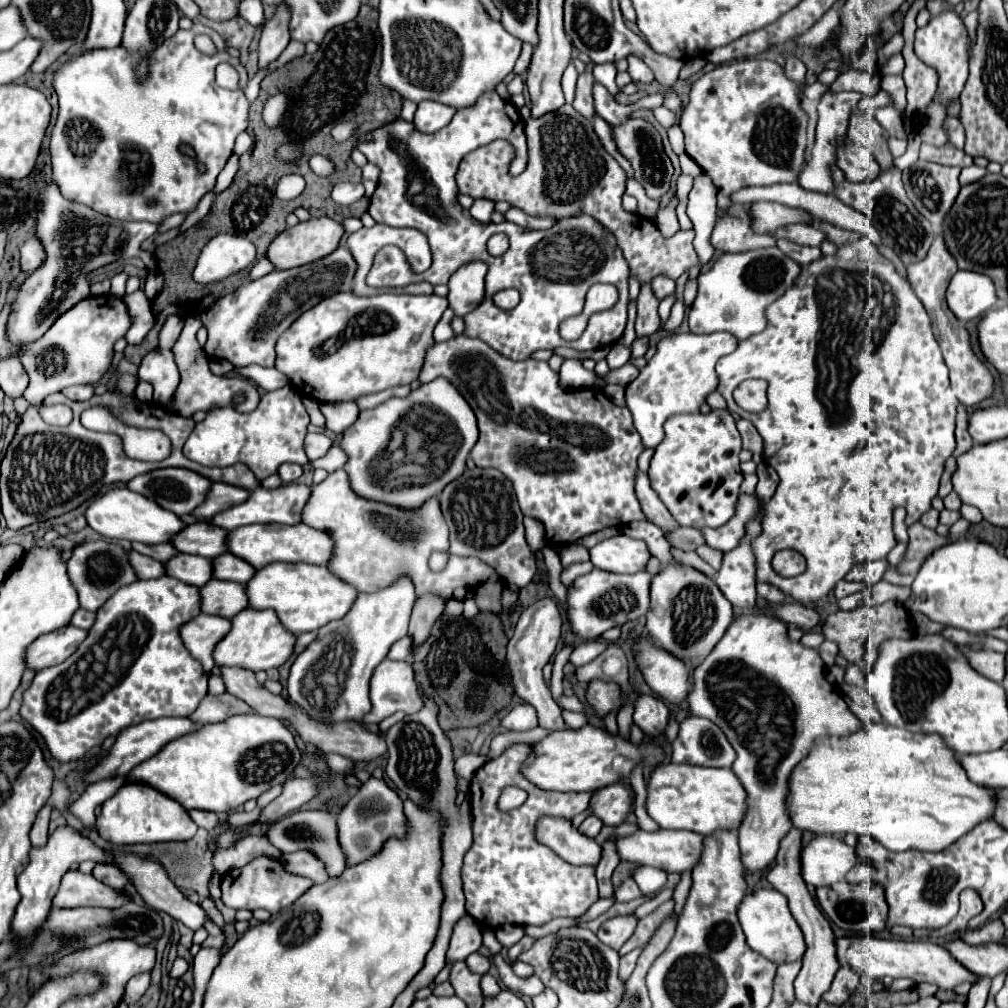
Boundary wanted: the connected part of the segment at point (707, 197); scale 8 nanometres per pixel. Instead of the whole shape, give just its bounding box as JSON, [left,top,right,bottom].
[687,174,717,266]

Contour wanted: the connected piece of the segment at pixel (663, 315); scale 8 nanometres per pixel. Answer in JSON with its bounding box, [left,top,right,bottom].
[658,294,676,332]

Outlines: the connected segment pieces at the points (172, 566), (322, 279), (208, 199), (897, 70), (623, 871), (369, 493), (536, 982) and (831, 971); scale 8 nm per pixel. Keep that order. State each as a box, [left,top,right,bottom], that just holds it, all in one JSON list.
[[167,554,213,586],[203,246,357,366],[179,194,215,232],[879,54,905,78],[613,862,641,890],[341,378,477,508],[493,954,545,998],[767,828,839,1006]]

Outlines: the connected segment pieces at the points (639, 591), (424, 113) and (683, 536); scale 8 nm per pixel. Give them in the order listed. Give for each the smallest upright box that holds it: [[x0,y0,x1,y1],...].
[[569,568,651,640],[415,102,455,134],[669,528,705,550]]

